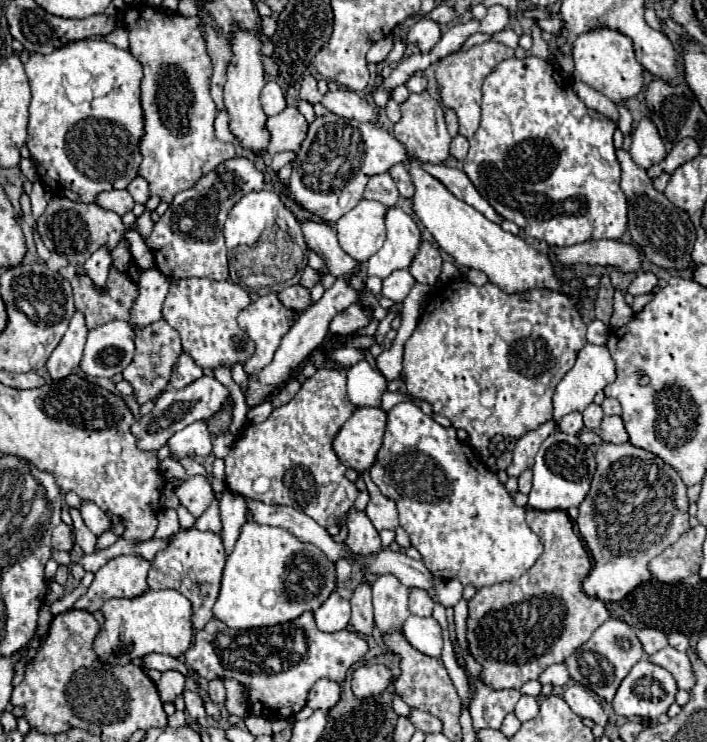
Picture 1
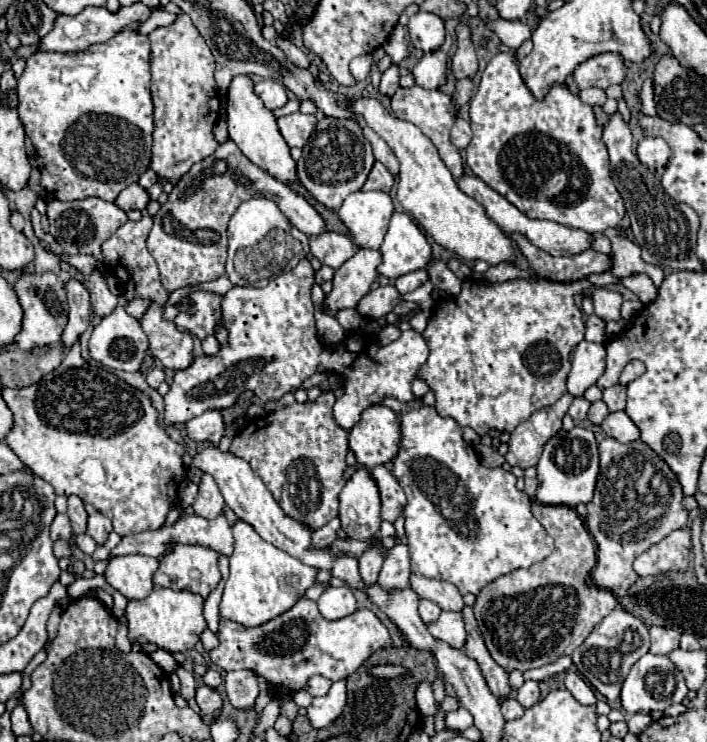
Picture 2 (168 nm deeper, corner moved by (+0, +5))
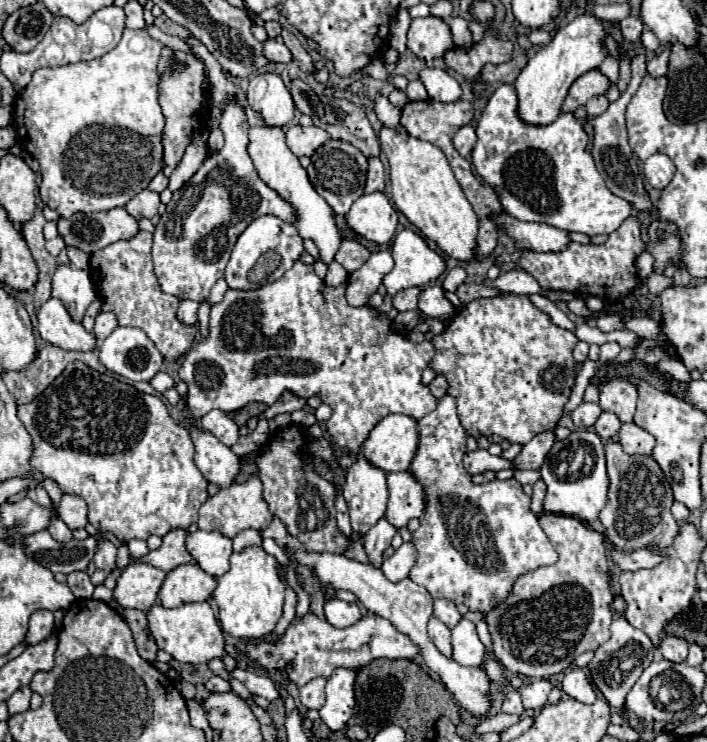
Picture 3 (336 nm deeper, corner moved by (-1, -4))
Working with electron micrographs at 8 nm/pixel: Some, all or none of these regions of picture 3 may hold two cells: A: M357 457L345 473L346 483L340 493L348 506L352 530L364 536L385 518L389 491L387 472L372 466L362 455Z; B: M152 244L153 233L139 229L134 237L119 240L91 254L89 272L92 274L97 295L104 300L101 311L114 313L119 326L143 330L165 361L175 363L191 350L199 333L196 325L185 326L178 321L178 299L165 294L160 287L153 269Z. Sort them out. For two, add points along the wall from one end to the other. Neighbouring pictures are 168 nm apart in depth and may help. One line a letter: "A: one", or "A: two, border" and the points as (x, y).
A: one
B: one

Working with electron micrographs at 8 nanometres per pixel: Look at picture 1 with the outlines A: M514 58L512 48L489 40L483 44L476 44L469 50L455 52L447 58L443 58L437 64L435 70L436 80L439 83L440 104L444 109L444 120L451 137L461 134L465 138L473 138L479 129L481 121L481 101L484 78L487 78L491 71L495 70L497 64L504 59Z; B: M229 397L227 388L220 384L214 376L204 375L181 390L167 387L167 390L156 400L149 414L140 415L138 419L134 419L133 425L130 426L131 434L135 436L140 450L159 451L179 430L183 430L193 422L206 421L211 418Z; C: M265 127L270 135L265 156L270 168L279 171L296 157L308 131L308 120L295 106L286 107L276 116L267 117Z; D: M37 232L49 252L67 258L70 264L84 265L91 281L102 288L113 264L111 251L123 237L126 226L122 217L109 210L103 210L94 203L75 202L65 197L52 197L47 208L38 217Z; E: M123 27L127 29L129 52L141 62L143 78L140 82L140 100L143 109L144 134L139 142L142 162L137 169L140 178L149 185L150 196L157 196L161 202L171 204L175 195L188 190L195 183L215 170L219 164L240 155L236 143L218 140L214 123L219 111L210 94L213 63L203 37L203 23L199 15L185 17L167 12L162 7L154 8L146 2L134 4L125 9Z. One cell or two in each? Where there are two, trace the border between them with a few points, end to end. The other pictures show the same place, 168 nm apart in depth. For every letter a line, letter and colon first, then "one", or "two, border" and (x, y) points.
A: two, border (444, 109), (449, 108), (456, 115), (459, 133)
B: one
C: two, border (295, 153), (292, 151), (280, 151), (268, 158)
D: two, border (111, 250), (106, 244), (102, 244), (84, 262), (84, 265)
E: one

